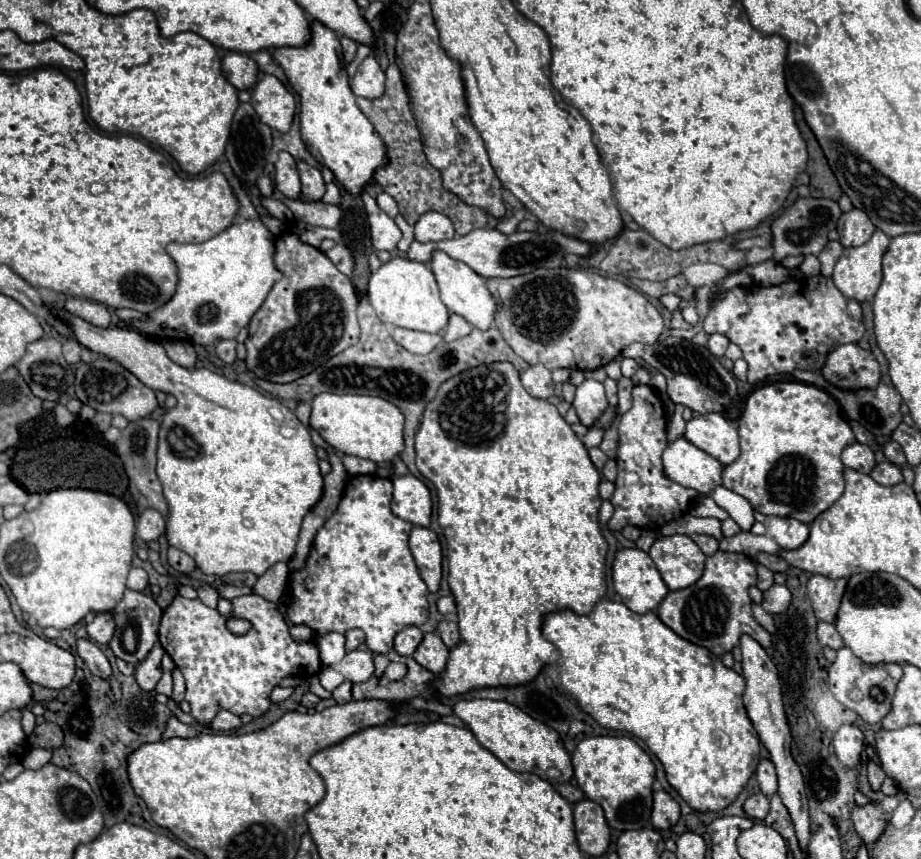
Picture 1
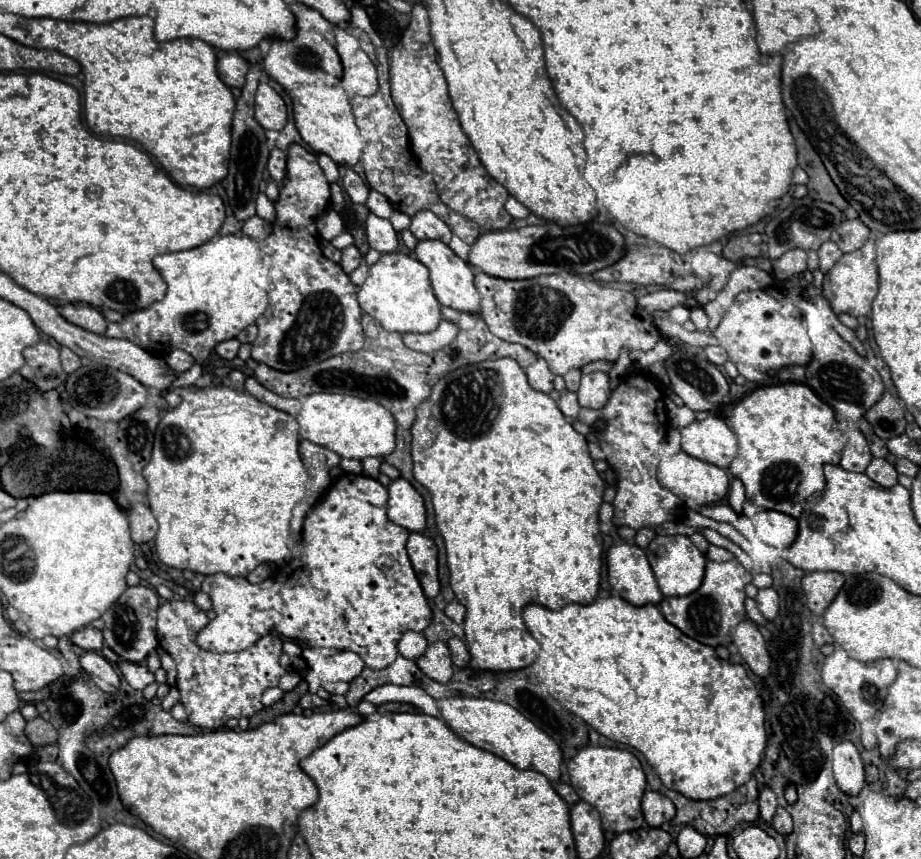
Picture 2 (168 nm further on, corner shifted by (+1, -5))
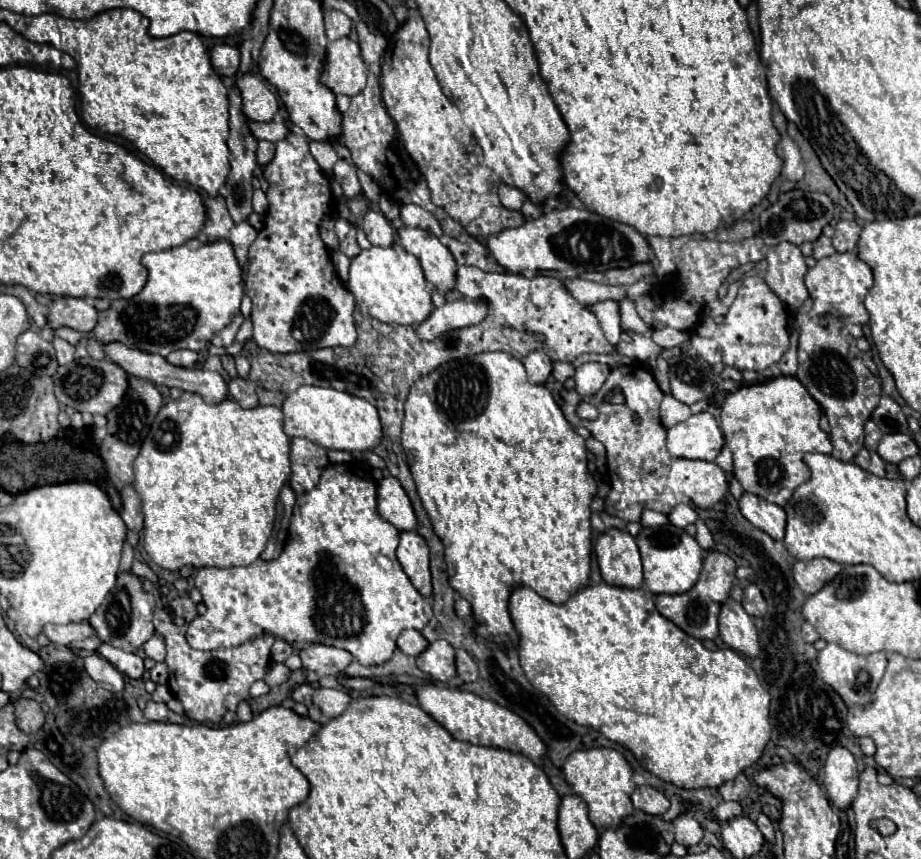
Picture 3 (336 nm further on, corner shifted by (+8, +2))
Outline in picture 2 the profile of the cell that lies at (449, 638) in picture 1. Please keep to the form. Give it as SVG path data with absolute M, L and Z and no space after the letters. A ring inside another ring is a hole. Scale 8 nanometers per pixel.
M453 636L453 638L447 642L447 646L449 646L449 650L451 650L453 664L455 664L457 668L463 668L463 666L467 666L467 662L469 662L469 650L467 650L465 642L463 642L461 638Z

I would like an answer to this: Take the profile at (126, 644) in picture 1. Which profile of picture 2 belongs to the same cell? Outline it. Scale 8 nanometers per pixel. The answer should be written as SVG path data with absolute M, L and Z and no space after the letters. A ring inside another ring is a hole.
M131 586L123 592L123 596L97 620L91 624L99 628L105 636L105 644L119 654L123 660L143 662L149 652L157 650L157 632L155 632L155 616L159 606L159 594L151 586Z

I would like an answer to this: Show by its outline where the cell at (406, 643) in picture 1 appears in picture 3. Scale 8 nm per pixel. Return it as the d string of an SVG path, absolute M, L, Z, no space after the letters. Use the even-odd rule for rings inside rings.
M406 629L398 637L398 649L410 657L418 657L426 647L428 647L428 641L420 635L420 631Z

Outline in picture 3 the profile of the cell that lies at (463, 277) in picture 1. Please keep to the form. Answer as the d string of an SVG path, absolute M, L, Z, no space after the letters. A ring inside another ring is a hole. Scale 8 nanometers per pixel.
M402 227L398 231L400 245L418 257L426 281L440 293L448 293L456 285L456 261L448 247L444 247L436 237L424 229Z

